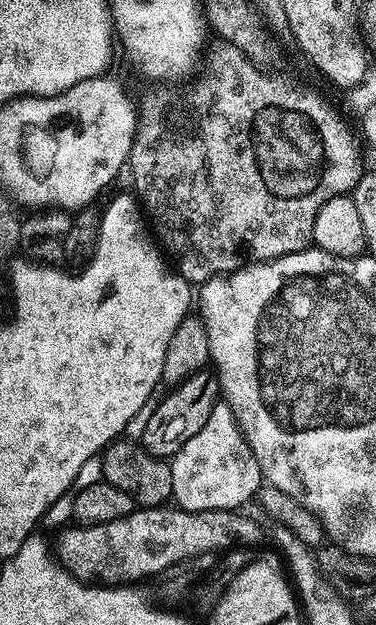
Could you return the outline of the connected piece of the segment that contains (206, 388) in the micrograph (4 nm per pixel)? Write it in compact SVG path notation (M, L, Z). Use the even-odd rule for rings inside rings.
M202 369L187 376L170 391L173 392L166 399L156 400L157 408L153 412L148 412L149 420L139 436L141 446L152 455L172 457L179 453L185 442L195 437L195 433L199 433L203 425L207 425L207 417L211 417L211 409L218 403L223 387L218 383L217 376L212 370Z

